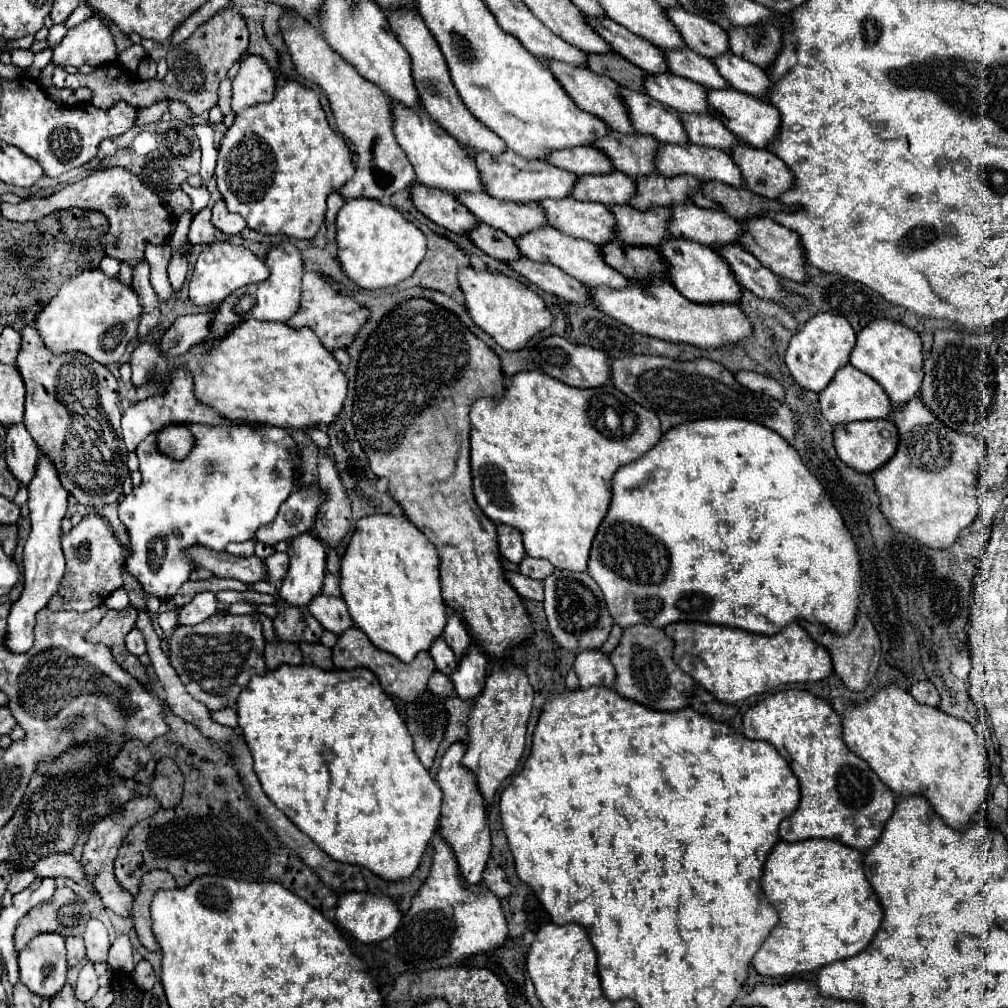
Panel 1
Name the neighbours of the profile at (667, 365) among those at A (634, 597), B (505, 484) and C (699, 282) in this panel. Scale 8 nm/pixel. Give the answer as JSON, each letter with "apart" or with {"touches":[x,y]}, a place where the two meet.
{"A":{"touches":[736,418]},"B":{"touches":[639,404]},"C":"apart"}

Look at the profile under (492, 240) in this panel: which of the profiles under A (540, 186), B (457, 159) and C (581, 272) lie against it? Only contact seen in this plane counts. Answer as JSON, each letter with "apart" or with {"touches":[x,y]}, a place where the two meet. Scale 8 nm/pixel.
{"A":"apart","B":"apart","C":{"touches":[517,247]}}

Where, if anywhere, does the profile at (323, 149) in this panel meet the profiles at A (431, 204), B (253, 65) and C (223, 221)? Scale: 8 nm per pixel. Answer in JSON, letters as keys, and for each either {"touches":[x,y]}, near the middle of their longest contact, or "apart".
{"A":"apart","B":{"touches":[258,102]},"C":{"touches":[234,212]}}

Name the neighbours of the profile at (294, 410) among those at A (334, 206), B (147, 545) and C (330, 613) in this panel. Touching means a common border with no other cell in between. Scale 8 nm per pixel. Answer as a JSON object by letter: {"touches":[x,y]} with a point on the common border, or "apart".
{"A":"apart","B":{"touches":[259,424]},"C":"apart"}

